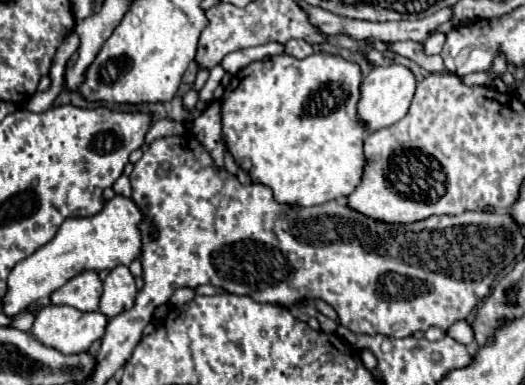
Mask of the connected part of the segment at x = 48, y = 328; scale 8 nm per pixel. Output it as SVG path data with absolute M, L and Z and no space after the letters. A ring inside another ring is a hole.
M47 305L35 315L35 323L31 327L31 333L47 347L53 347L65 355L73 355L79 351L87 351L93 341L101 339L105 333L107 317L101 311L83 313L67 305Z

